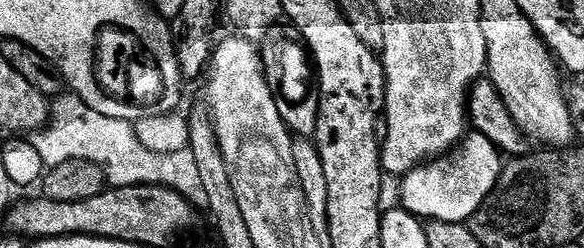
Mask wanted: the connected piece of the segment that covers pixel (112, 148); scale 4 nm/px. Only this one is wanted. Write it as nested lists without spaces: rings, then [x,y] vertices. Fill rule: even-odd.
[[[66,92],[56,99],[51,106],[51,117],[47,125],[32,135],[34,148],[43,156],[46,167],[67,164],[67,160],[87,160],[95,164],[105,174],[105,181],[114,186],[166,186],[179,192],[192,206],[207,207],[207,192],[203,192],[203,184],[199,181],[199,167],[195,165],[195,156],[190,150],[179,152],[151,152],[151,148],[143,148],[139,144],[139,136],[134,123],[124,122],[111,116],[103,116],[103,112],[95,112],[80,96]]]

